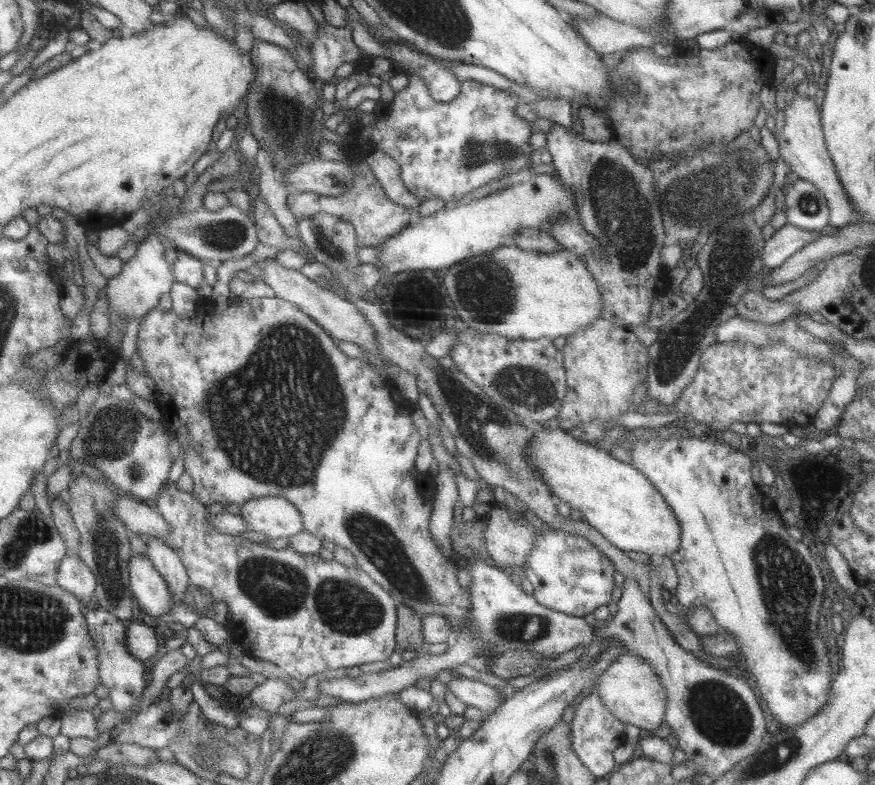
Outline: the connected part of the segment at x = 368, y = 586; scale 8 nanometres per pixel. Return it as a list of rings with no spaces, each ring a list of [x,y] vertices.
[[[172,482],[167,487],[162,489],[160,496],[157,498],[157,508],[165,517],[165,520],[170,524],[171,534],[165,539],[169,547],[175,548],[179,557],[187,567],[190,574],[190,582],[195,586],[207,589],[217,602],[225,602],[228,605],[230,612],[229,621],[226,623],[233,634],[233,641],[241,644],[244,654],[251,656],[253,659],[267,660],[275,663],[283,673],[288,674],[292,679],[295,679],[298,684],[303,684],[306,690],[307,682],[311,676],[321,674],[328,670],[337,668],[351,668],[351,666],[361,666],[361,664],[369,664],[369,662],[385,662],[389,660],[389,656],[394,650],[398,650],[398,602],[390,591],[385,590],[382,584],[379,584],[367,571],[361,567],[349,567],[345,563],[339,563],[332,559],[325,561],[319,554],[308,555],[301,554],[292,547],[287,547],[284,550],[277,550],[274,547],[269,548],[251,540],[245,540],[239,536],[231,536],[215,531],[210,527],[210,516],[207,512],[207,504],[201,502],[192,491],[183,491],[177,488],[176,482]]]

